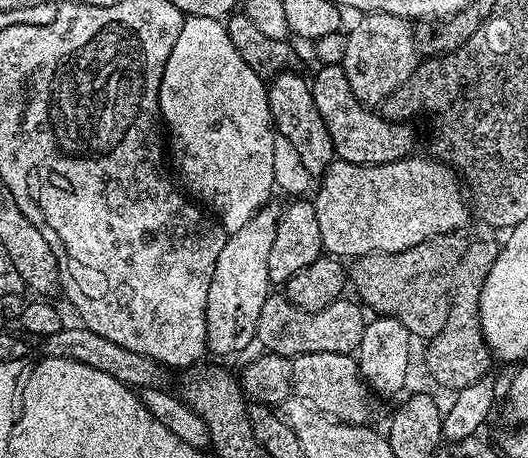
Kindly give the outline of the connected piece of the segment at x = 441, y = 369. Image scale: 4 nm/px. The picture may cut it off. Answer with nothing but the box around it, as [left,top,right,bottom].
[426,240,499,391]

